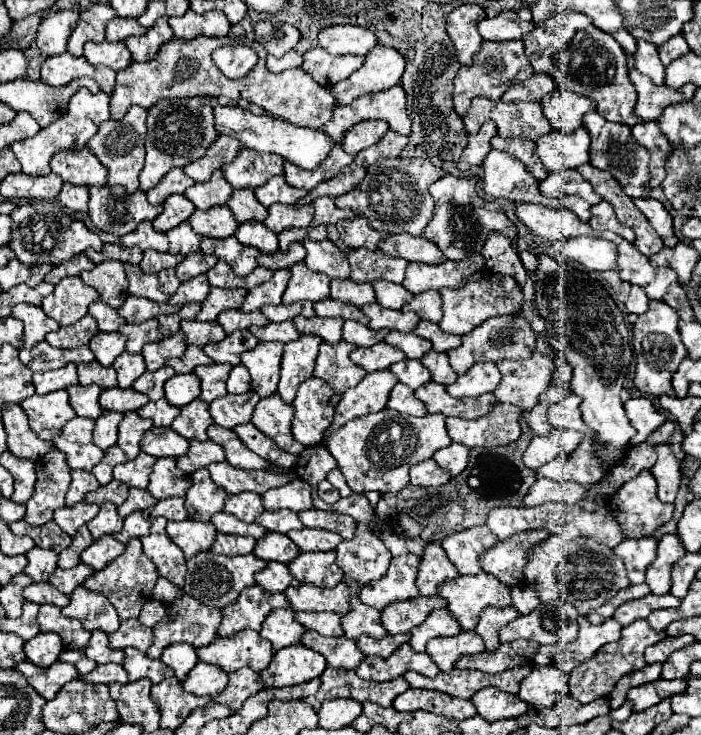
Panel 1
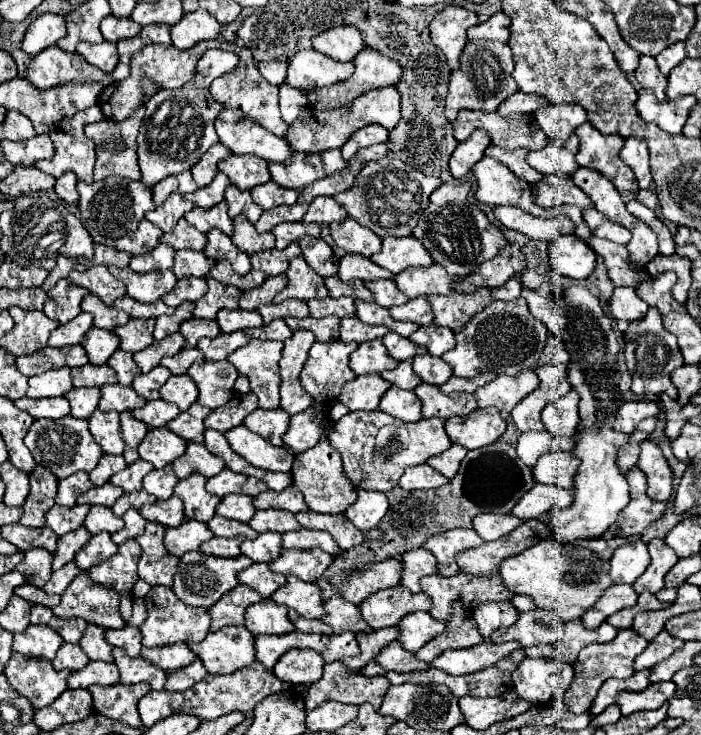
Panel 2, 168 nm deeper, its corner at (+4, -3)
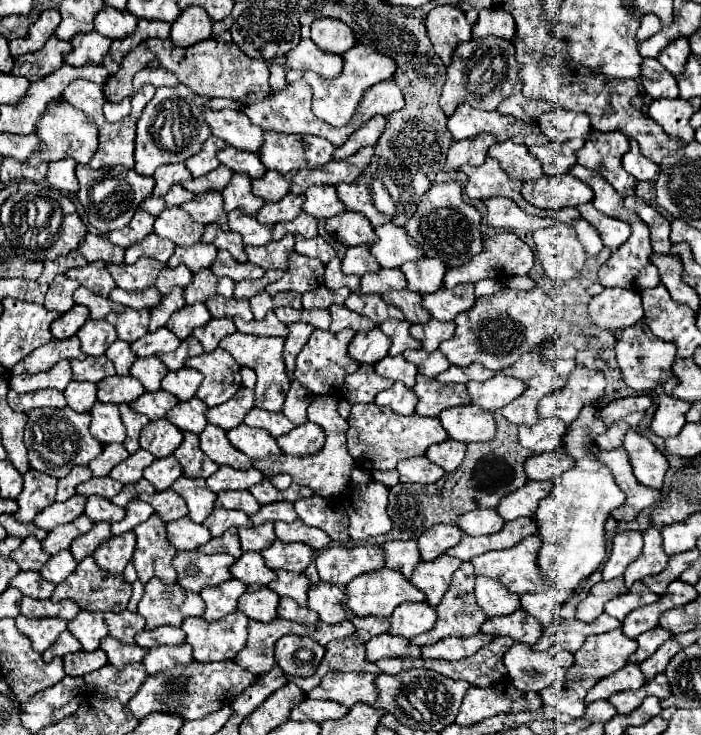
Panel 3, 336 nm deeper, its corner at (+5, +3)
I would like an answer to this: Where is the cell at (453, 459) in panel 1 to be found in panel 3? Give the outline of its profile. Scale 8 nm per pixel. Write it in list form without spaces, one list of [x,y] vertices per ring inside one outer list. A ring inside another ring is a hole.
[[[449,438],[445,442],[429,446],[425,452],[425,458],[429,458],[433,464],[441,466],[445,472],[453,472],[461,464],[461,460],[465,456],[465,448],[467,448],[465,444]]]

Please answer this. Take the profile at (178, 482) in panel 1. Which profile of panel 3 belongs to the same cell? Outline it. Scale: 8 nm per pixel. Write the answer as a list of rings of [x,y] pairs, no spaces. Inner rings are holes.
[[[167,456],[163,460],[155,460],[145,468],[145,478],[153,484],[157,492],[171,488],[171,484],[183,474],[183,468],[175,456]]]

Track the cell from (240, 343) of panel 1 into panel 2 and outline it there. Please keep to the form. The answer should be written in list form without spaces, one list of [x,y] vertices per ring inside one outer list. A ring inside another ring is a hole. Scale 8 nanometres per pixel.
[[[220,332],[216,338],[200,338],[198,350],[204,354],[206,360],[226,360],[236,348],[242,348],[250,342],[250,336],[246,332],[232,332],[224,334]]]

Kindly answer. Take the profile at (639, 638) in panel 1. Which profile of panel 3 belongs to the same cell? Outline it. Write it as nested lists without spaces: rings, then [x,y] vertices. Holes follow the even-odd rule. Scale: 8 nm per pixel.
[[[619,628],[613,630],[613,632],[605,632],[605,634],[599,634],[599,636],[589,636],[585,640],[585,644],[581,646],[581,650],[575,652],[575,664],[567,670],[565,678],[563,678],[563,694],[557,696],[557,700],[553,698],[553,704],[559,712],[563,714],[569,714],[573,718],[581,718],[581,714],[585,712],[585,704],[583,704],[583,698],[587,694],[587,690],[597,684],[603,676],[609,676],[613,672],[617,672],[619,668],[623,668],[627,664],[627,658],[637,650],[637,642],[627,638]]]

